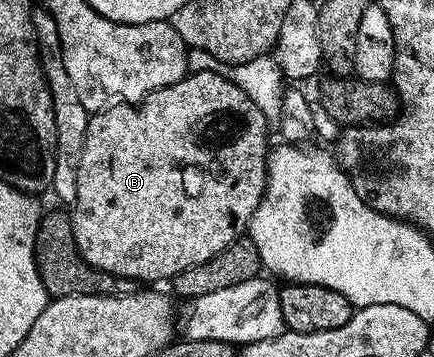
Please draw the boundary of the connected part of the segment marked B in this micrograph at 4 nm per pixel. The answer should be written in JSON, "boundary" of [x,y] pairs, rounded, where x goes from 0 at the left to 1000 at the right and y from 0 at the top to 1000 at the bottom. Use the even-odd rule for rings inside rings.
{"boundary":[[[456,193],[431,207],[426,221],[406,227],[406,238],[348,255],[316,294],[274,289],[267,300],[249,300],[242,311],[210,319],[203,373],[194,395],[194,429],[184,440],[184,473],[175,507],[175,563],[166,574],[171,689],[187,709],[189,725],[203,731],[203,742],[212,742],[221,754],[311,787],[329,787],[327,782],[392,787],[403,770],[433,756],[435,748],[479,737],[518,692],[541,681],[551,661],[574,639],[576,613],[590,597],[604,546],[613,535],[613,451],[618,443],[613,356],[618,356],[618,339],[608,328],[599,294],[590,294],[590,283],[581,283],[574,252],[544,241],[518,210],[472,193]]]}

